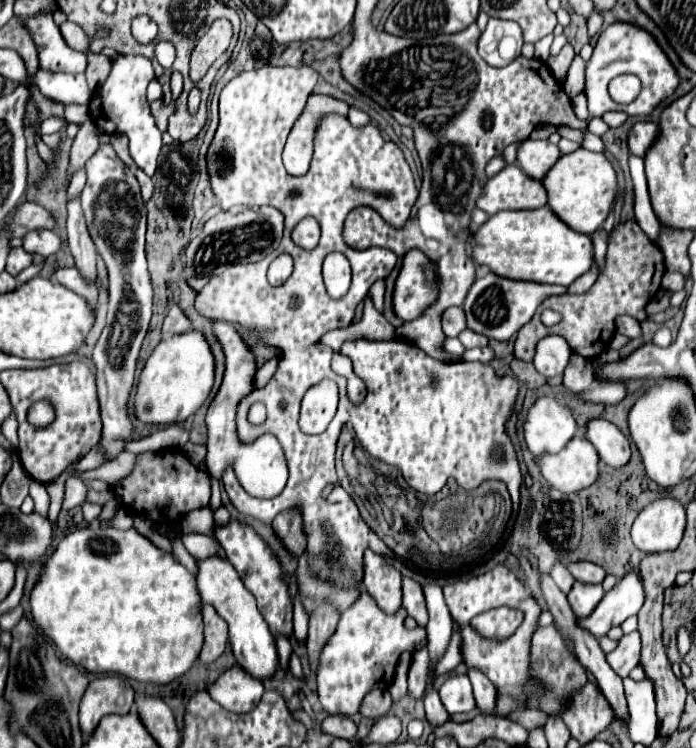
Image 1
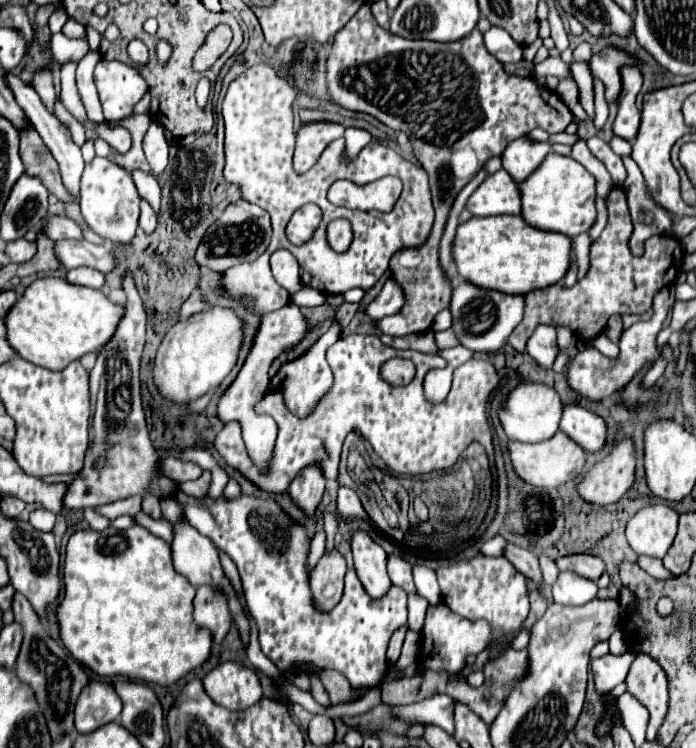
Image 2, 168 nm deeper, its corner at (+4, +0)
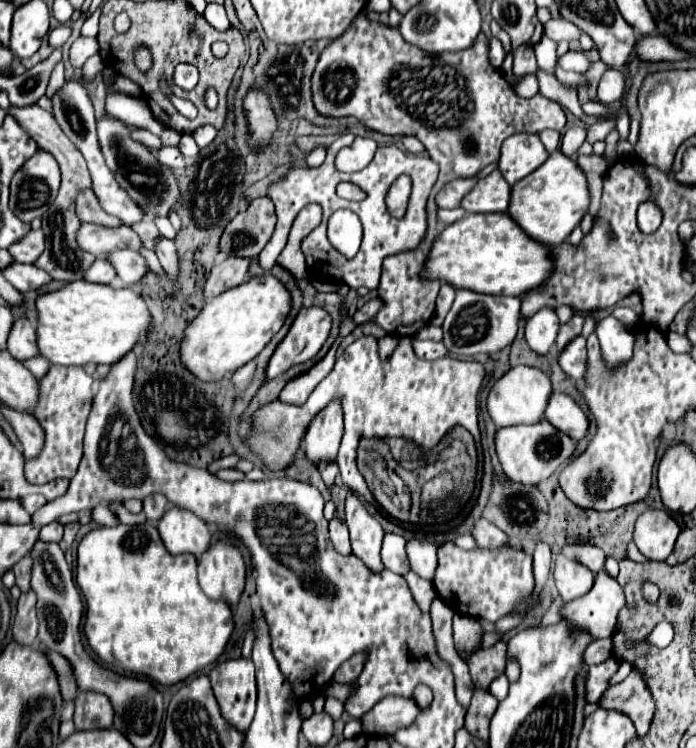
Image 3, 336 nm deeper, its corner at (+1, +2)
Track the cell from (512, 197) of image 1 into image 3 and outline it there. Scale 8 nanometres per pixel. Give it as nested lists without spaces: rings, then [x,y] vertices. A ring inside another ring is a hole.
[[[496,169],[488,177],[478,179],[478,183],[464,195],[462,209],[468,213],[498,213],[508,209],[508,201],[510,185]]]

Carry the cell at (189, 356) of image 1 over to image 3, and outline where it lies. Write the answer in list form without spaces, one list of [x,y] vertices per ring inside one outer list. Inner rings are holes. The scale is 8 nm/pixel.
[[[274,275],[252,277],[246,283],[210,299],[202,313],[188,325],[182,341],[182,365],[202,381],[220,381],[252,361],[282,329],[292,309],[290,291]]]

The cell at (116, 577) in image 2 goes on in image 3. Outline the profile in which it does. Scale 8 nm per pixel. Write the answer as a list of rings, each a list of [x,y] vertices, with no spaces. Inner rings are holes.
[[[150,523],[146,525],[118,525],[118,527],[100,527],[100,529],[94,529],[90,531],[77,548],[77,564],[76,564],[76,578],[75,581],[80,587],[80,591],[84,593],[84,599],[86,599],[86,627],[84,627],[84,633],[88,637],[88,643],[90,647],[98,653],[98,657],[126,673],[134,673],[138,677],[146,677],[146,679],[154,679],[162,685],[174,685],[178,681],[184,681],[186,677],[194,675],[198,669],[214,663],[222,651],[226,649],[228,641],[230,641],[230,635],[234,631],[234,617],[232,617],[232,609],[226,601],[212,601],[204,595],[204,591],[200,589],[198,585],[198,575],[196,575],[196,557],[190,555],[190,553],[182,553],[182,555],[172,555],[160,535],[158,535],[158,529]]]

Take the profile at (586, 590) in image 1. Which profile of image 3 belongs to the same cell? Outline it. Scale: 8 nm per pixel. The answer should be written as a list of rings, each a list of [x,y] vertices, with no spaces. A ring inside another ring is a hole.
[[[560,553],[554,563],[554,581],[556,581],[560,597],[564,601],[572,601],[576,597],[586,595],[592,589],[594,573],[586,569],[582,563],[566,559]]]

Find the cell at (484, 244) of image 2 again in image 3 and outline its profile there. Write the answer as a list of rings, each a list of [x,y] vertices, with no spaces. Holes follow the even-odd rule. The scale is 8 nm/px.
[[[468,213],[460,221],[448,225],[442,229],[442,233],[432,243],[432,249],[428,253],[428,259],[424,263],[424,269],[420,271],[422,279],[428,281],[446,281],[454,289],[470,289],[476,293],[486,295],[522,295],[526,289],[534,289],[534,285],[540,285],[546,281],[544,277],[550,277],[550,247],[526,237],[522,229],[514,223],[514,219],[508,213]]]

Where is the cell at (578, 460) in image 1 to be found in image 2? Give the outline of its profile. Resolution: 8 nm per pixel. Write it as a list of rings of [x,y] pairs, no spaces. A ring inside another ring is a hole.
[[[557,431],[551,439],[543,441],[543,443],[509,443],[509,453],[511,453],[511,463],[517,471],[517,475],[525,481],[531,483],[535,487],[549,487],[549,489],[557,489],[559,485],[573,481],[585,467],[585,459],[587,453],[575,443],[571,441],[563,431]]]

